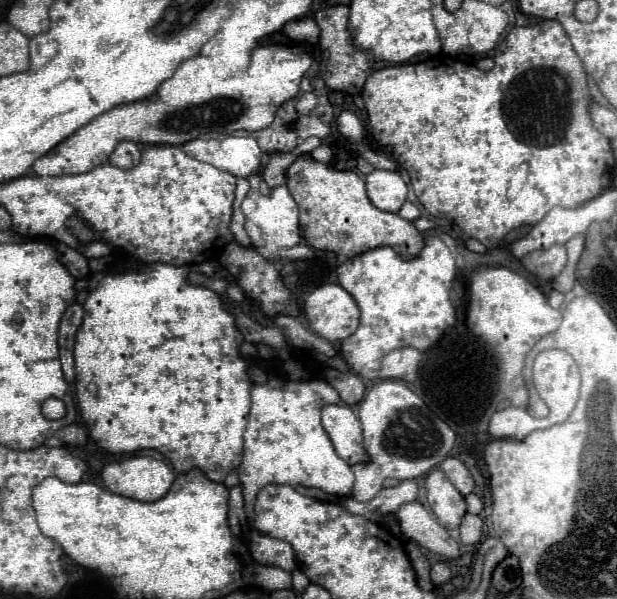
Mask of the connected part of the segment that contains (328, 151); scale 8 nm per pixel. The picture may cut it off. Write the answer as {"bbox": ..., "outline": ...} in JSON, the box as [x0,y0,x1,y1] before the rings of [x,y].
{"bbox":[310,145,334,163],"outline":[[[320,145],[320,147],[314,149],[310,155],[312,155],[316,161],[328,163],[328,161],[332,161],[332,157],[334,157],[334,147],[332,147],[332,145]]]}

